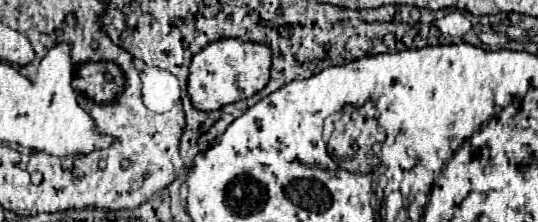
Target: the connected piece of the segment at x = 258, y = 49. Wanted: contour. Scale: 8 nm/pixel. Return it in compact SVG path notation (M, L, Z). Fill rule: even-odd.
M223 39L209 43L189 67L189 97L199 111L215 111L223 105L253 96L265 87L271 71L271 49L261 43Z

